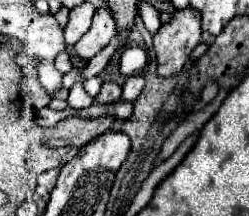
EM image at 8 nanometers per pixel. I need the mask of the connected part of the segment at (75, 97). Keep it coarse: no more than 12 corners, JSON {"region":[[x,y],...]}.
{"region":[[75,82],[69,90],[67,106],[83,110],[93,104],[83,82]]}

